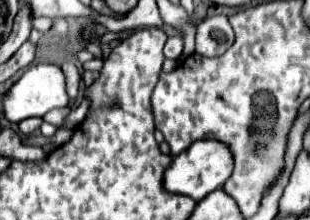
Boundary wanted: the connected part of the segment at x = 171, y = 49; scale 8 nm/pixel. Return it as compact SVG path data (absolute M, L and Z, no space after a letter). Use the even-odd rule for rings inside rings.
M169 37L163 53L165 53L167 59L179 59L181 53L183 53L183 39L181 37Z

